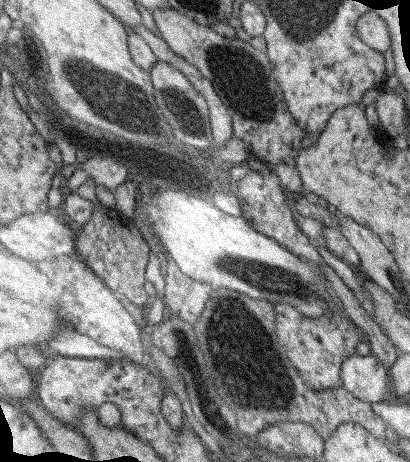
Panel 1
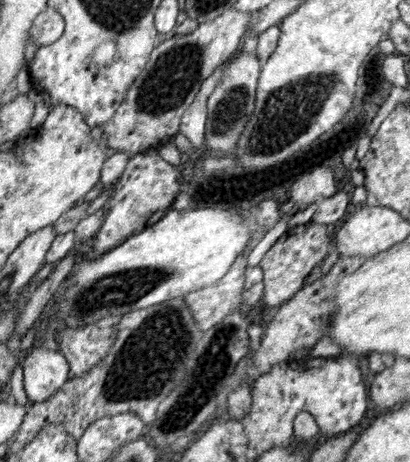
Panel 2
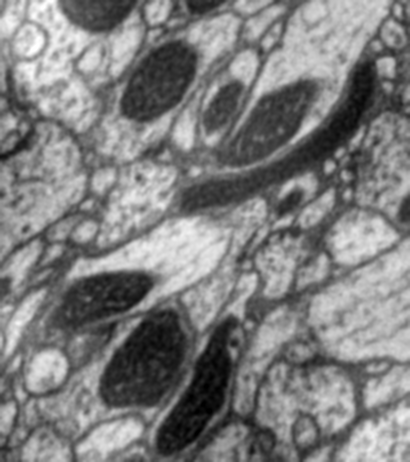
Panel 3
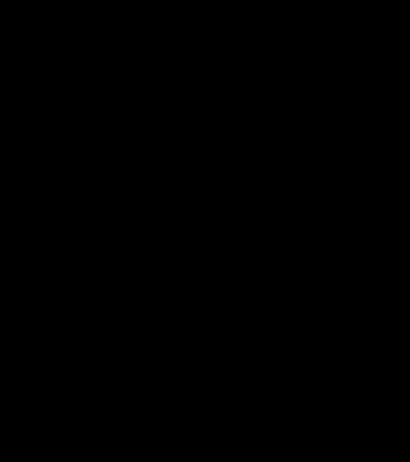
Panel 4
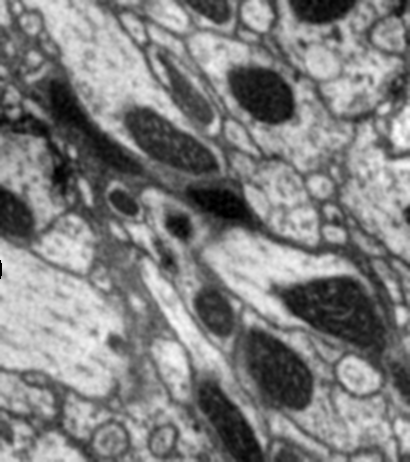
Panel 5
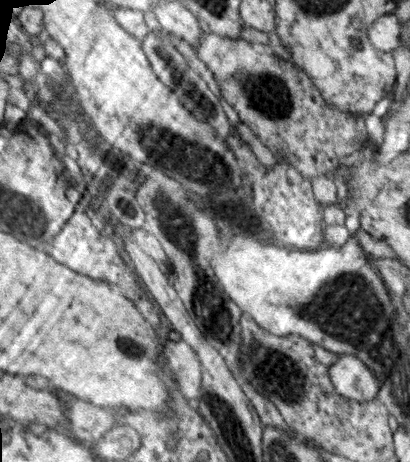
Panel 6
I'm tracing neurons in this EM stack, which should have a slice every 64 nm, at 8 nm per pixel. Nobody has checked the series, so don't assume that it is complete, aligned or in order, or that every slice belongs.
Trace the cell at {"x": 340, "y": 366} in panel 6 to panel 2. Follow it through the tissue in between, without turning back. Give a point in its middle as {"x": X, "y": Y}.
{"x": 44, "y": 373}

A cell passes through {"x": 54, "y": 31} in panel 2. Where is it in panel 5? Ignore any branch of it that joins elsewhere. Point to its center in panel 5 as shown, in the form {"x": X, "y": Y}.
{"x": 390, "y": 34}

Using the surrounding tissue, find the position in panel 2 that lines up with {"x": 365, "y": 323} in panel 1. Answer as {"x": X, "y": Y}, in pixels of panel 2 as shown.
{"x": 44, "y": 315}

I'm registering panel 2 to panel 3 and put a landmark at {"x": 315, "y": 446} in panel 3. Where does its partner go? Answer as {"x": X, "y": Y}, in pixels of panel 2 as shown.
{"x": 315, "y": 447}

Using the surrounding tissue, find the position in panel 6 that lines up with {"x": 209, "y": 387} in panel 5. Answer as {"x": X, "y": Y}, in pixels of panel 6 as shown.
{"x": 207, "y": 384}

